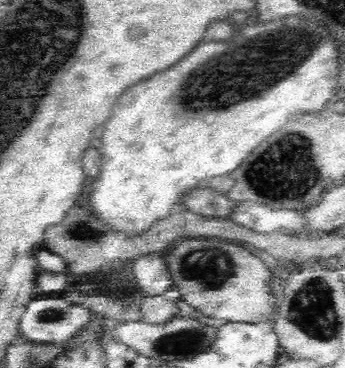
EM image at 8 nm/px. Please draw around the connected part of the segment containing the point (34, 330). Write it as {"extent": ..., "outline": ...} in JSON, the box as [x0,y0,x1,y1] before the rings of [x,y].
{"extent":[20,295,94,346],"outline":[[[37,295],[25,306],[22,318],[20,318],[20,332],[25,342],[36,344],[54,344],[62,346],[73,334],[82,327],[89,326],[94,313],[82,304],[69,302],[62,299],[62,295]]]}

